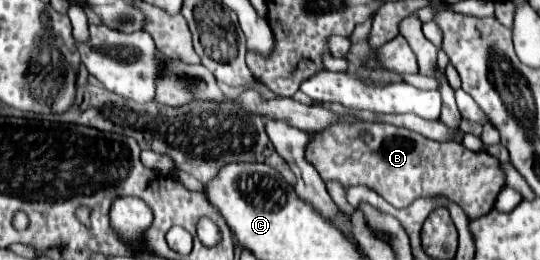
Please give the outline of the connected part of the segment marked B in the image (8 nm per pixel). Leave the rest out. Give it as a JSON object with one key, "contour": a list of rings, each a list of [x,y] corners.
{"contour":[[[388,123],[332,125],[314,135],[306,157],[324,181],[338,179],[344,187],[366,185],[394,207],[406,207],[418,197],[444,197],[460,205],[470,219],[490,213],[504,185],[500,161],[488,151],[468,151],[456,141],[432,141]]]}

